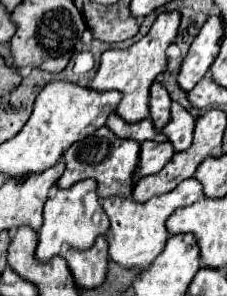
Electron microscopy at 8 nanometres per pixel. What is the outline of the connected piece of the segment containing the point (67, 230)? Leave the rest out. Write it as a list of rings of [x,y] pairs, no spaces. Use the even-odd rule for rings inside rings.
[[[79,180],[67,190],[57,190],[55,196],[51,196],[45,202],[43,210],[43,226],[39,230],[39,242],[35,248],[35,256],[39,262],[47,262],[53,256],[61,254],[65,248],[89,248],[97,236],[101,236],[109,228],[109,218],[105,210],[99,204],[95,180]]]

